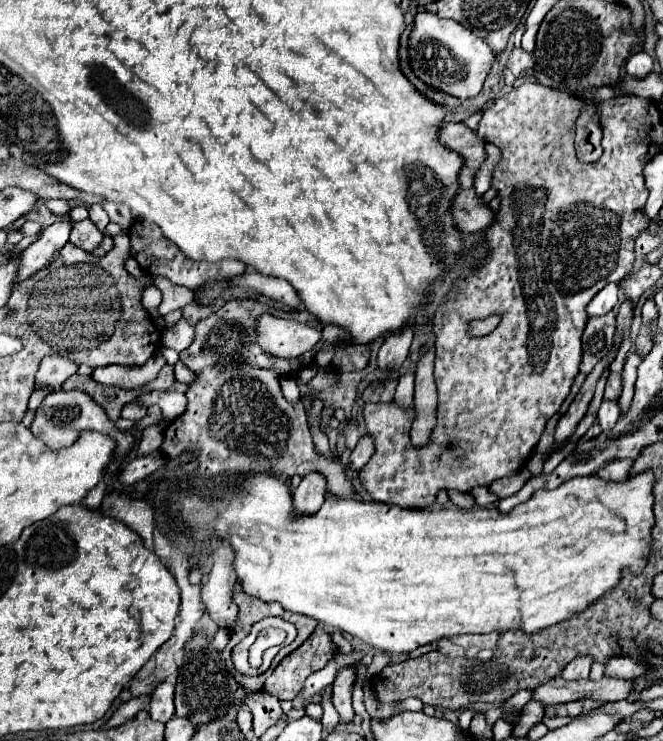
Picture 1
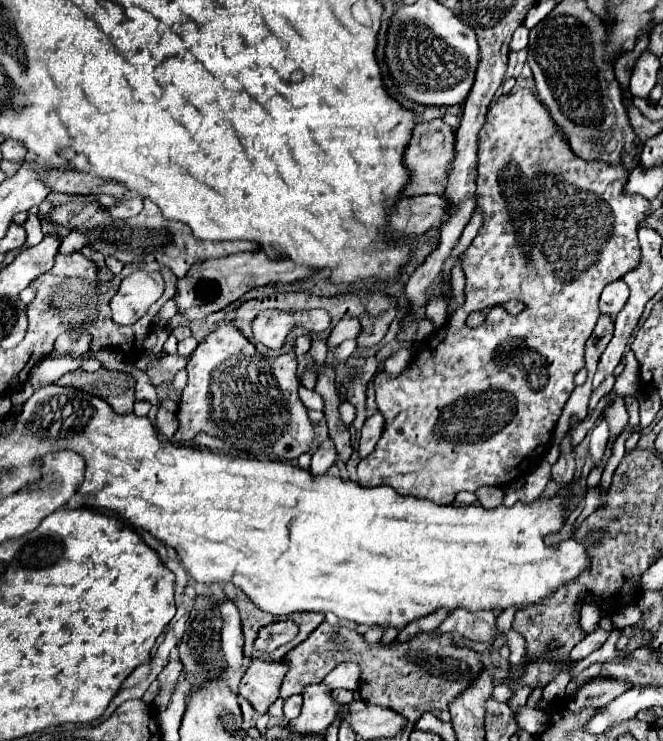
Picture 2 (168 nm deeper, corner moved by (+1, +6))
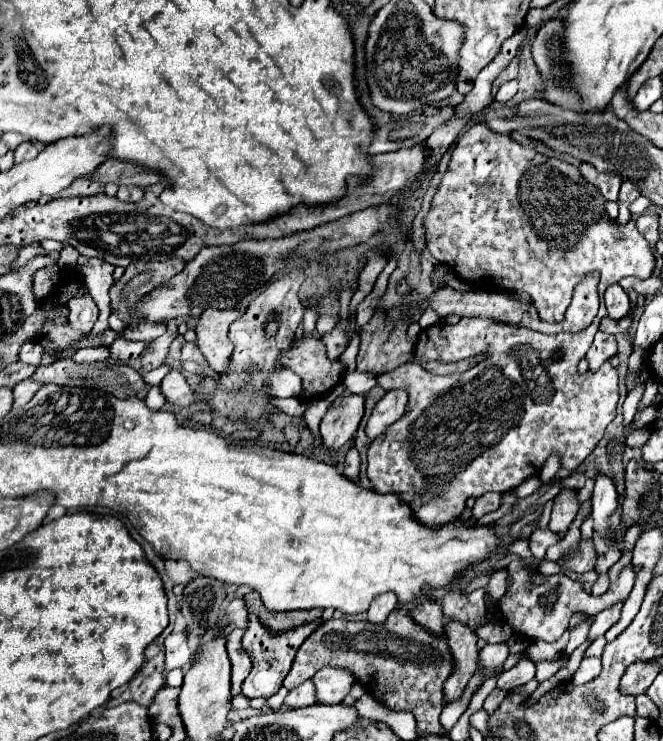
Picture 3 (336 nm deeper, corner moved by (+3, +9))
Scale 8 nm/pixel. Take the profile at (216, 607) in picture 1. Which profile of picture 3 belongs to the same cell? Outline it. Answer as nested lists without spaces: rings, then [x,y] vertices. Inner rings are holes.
[[[232,628],[228,634],[228,656],[232,662],[232,696],[240,694],[242,682],[246,680],[246,676],[250,674],[250,668],[252,668],[250,658],[240,644],[242,634],[244,634],[244,630],[240,630],[240,628]]]

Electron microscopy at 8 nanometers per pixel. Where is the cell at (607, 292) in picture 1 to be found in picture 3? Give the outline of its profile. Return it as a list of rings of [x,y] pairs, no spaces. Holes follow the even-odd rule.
[[[612,284],[606,290],[604,302],[606,302],[606,308],[608,308],[608,318],[610,320],[620,320],[620,318],[624,318],[630,312],[628,294],[618,284]]]

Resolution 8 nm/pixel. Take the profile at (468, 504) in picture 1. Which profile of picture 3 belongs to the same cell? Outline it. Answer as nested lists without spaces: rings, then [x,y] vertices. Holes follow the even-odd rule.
[[[488,492],[488,494],[482,494],[480,498],[476,498],[476,504],[472,508],[472,514],[478,518],[478,516],[484,516],[492,510],[498,510],[502,504],[502,494],[496,494],[496,492]]]

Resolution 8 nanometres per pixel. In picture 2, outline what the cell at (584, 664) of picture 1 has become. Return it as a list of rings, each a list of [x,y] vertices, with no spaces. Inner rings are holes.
[[[602,617],[598,631],[594,631],[594,633],[586,635],[586,637],[584,637],[584,639],[582,639],[582,641],[580,641],[572,651],[570,651],[570,661],[580,661],[580,659],[588,657],[592,651],[600,649],[600,647],[602,647],[602,643],[606,641],[606,635],[608,635],[608,631],[606,631],[606,629],[614,629],[614,627],[612,627],[612,619]]]

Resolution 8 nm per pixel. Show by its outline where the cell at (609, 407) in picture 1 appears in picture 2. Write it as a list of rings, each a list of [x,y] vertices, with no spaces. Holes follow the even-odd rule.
[[[602,417],[600,423],[598,423],[598,425],[592,429],[592,433],[590,433],[590,453],[592,453],[592,459],[594,459],[596,465],[598,465],[600,459],[602,459],[602,453],[604,453],[604,449],[606,449],[608,437],[610,437],[608,421]]]

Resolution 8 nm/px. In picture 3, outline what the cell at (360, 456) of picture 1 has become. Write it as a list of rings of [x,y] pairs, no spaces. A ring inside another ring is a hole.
[[[390,390],[386,392],[386,396],[376,404],[368,426],[366,426],[366,434],[374,440],[378,438],[390,424],[394,424],[406,410],[408,404],[408,392],[406,390]]]

